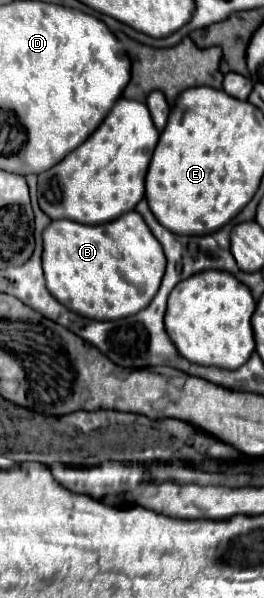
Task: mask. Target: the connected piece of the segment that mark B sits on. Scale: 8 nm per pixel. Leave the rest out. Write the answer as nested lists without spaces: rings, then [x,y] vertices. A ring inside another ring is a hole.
[[[129,211],[119,219],[103,225],[83,225],[69,219],[51,221],[43,231],[43,271],[49,293],[77,315],[87,319],[123,319],[145,309],[159,291],[165,273],[165,255],[159,241],[149,233],[143,217]]]

